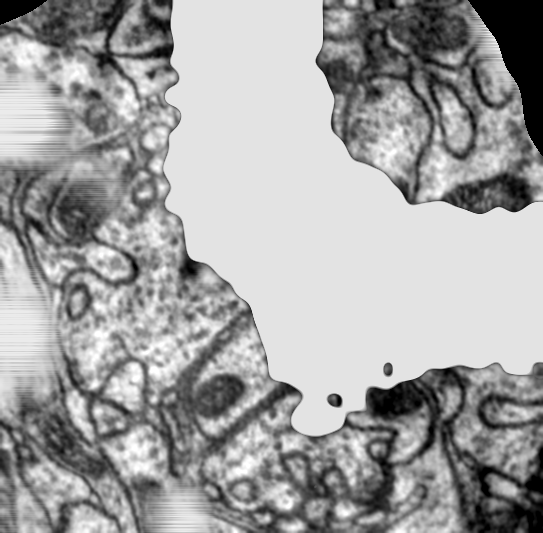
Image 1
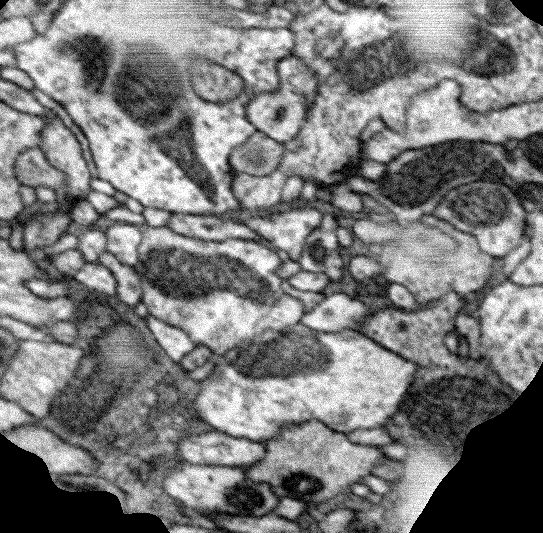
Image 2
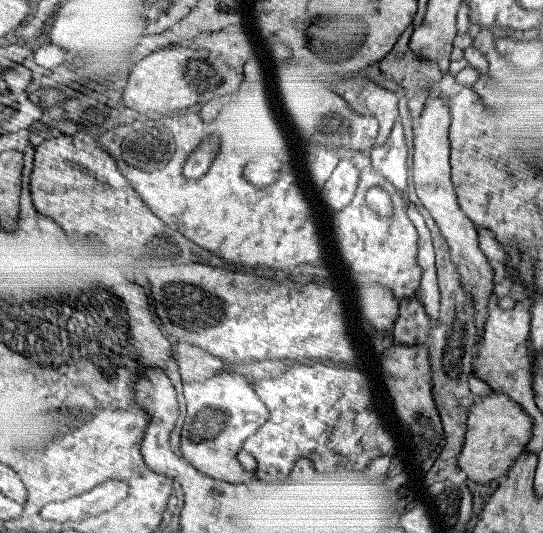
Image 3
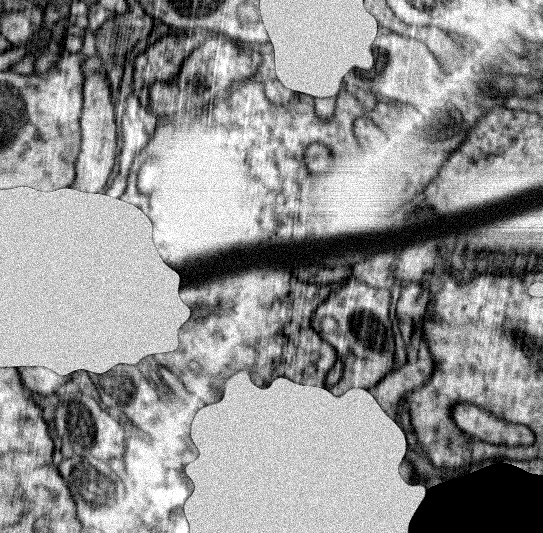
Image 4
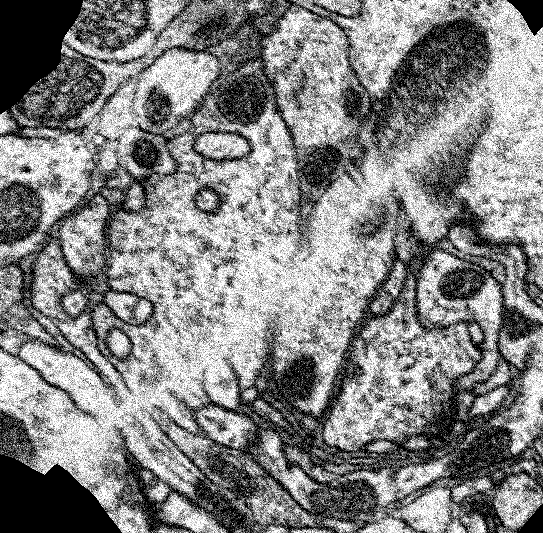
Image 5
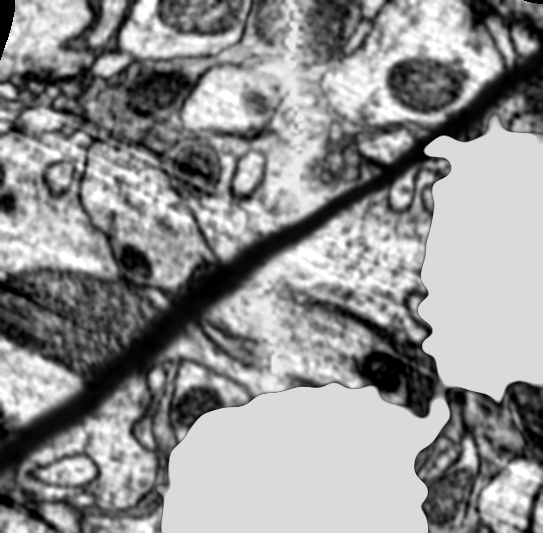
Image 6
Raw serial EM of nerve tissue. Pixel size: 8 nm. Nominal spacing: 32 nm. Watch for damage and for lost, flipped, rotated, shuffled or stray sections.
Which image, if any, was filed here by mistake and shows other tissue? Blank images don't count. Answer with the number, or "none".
2

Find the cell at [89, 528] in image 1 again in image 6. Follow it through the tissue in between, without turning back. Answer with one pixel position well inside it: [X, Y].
[505, 504]

